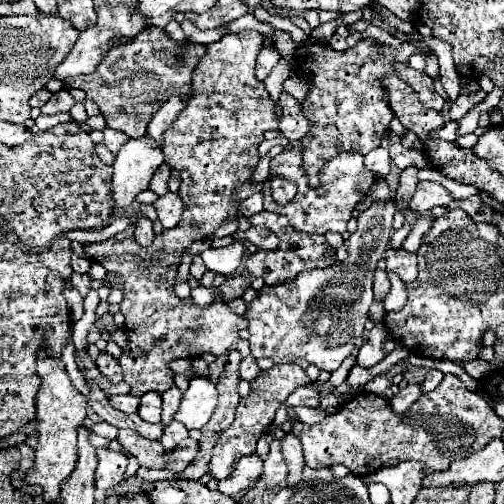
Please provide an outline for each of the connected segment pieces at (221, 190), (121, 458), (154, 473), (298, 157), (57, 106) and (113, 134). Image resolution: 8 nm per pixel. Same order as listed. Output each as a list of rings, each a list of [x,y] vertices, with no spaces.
[[[252,29],[224,35],[220,41],[208,45],[204,59],[194,71],[192,97],[164,133],[162,149],[166,163],[180,171],[178,195],[184,201],[182,221],[174,229],[158,233],[148,247],[136,243],[136,223],[106,241],[84,243],[86,255],[106,269],[106,279],[118,277],[122,281],[120,289],[124,299],[120,313],[126,317],[124,329],[128,333],[128,345],[122,351],[120,365],[124,381],[132,385],[132,395],[136,397],[148,391],[164,393],[172,387],[174,373],[168,367],[170,361],[178,357],[200,357],[204,353],[220,357],[234,347],[238,331],[248,327],[248,321],[232,313],[226,303],[214,301],[200,309],[191,297],[182,301],[174,293],[174,279],[184,251],[192,243],[214,235],[230,217],[232,205],[258,191],[252,189],[252,173],[260,157],[258,145],[264,141],[266,131],[278,129],[276,103],[270,99],[264,83],[254,75],[260,47],[262,35]]]
[[[98,449],[98,469],[96,469],[96,487],[106,491],[124,479],[128,457],[112,449]]]
[[[140,467],[137,471],[137,475],[147,481],[157,481],[164,479],[172,479],[174,477],[174,472],[171,470],[153,470],[146,469],[145,467]]]
[[[286,149],[280,155],[276,155],[270,161],[270,173],[282,175],[284,179],[294,181],[298,185],[298,195],[288,205],[277,204],[271,196],[270,181],[266,180],[263,184],[263,189],[267,190],[264,192],[264,210],[278,215],[286,215],[294,229],[306,231],[306,233],[328,233],[328,231],[344,233],[346,223],[350,221],[356,203],[368,195],[372,183],[376,181],[374,173],[364,167],[364,157],[356,155],[352,151],[340,153],[332,161],[326,163],[326,167],[320,171],[320,185],[318,187],[310,185],[310,179],[306,175],[306,171],[302,169],[302,151],[300,149]]]
[[[62,87],[60,91],[56,91],[52,95],[52,99],[42,107],[44,115],[54,115],[54,113],[62,113],[62,111],[70,111],[76,105],[74,97],[68,93],[66,87]]]
[[[110,127],[104,129],[104,145],[106,145],[114,155],[118,153],[118,149],[120,149],[126,141],[128,141],[128,135],[124,135],[124,133],[120,133],[120,131],[114,131],[114,129],[110,129]]]

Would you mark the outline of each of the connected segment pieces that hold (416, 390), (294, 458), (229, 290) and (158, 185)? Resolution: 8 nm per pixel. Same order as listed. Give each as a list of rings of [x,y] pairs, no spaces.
[[[408,385],[406,389],[398,391],[398,393],[392,397],[390,407],[392,407],[394,413],[400,415],[400,413],[404,413],[420,395],[422,395],[422,393],[420,393],[420,385]]]
[[[286,433],[286,437],[280,443],[282,443],[282,455],[286,457],[286,463],[290,469],[290,473],[286,477],[286,487],[294,487],[300,481],[302,467],[304,467],[302,445],[300,445],[300,439],[292,433]]]
[[[232,277],[228,279],[222,287],[218,287],[218,293],[224,297],[224,299],[236,299],[236,297],[242,297],[244,291],[252,285],[252,279],[250,277]]]
[[[162,163],[162,165],[156,169],[154,177],[152,177],[150,191],[154,191],[156,195],[164,195],[164,193],[168,191],[168,189],[166,189],[166,183],[168,183],[168,179],[170,179],[170,167],[168,167],[166,163]]]

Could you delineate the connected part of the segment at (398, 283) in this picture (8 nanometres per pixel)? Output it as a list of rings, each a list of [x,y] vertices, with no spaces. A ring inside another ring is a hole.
[[[387,273],[391,282],[391,289],[383,302],[386,311],[400,311],[408,299],[404,284],[395,273]]]

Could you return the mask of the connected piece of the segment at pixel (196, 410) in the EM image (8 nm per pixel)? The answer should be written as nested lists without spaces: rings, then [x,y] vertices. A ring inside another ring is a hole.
[[[192,379],[174,419],[184,423],[186,429],[202,429],[210,421],[216,401],[218,391],[210,379]]]

